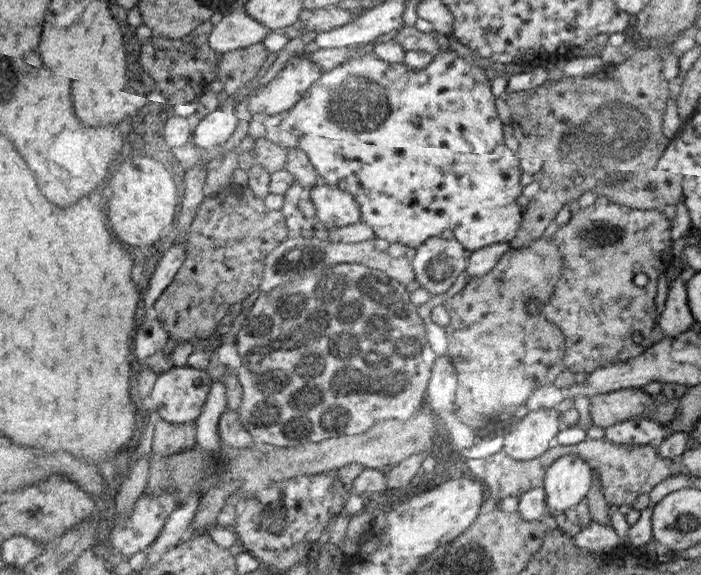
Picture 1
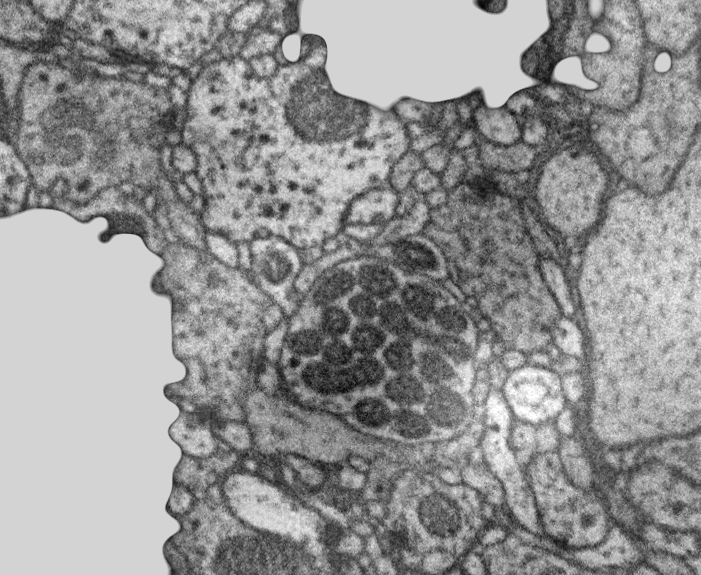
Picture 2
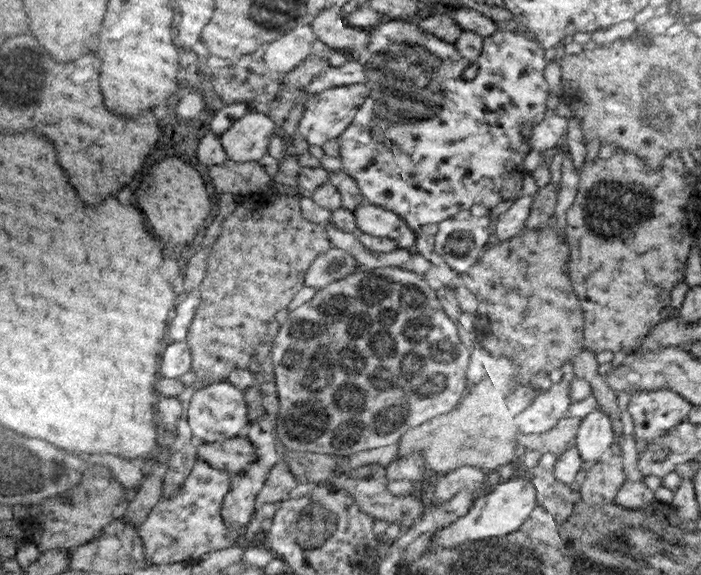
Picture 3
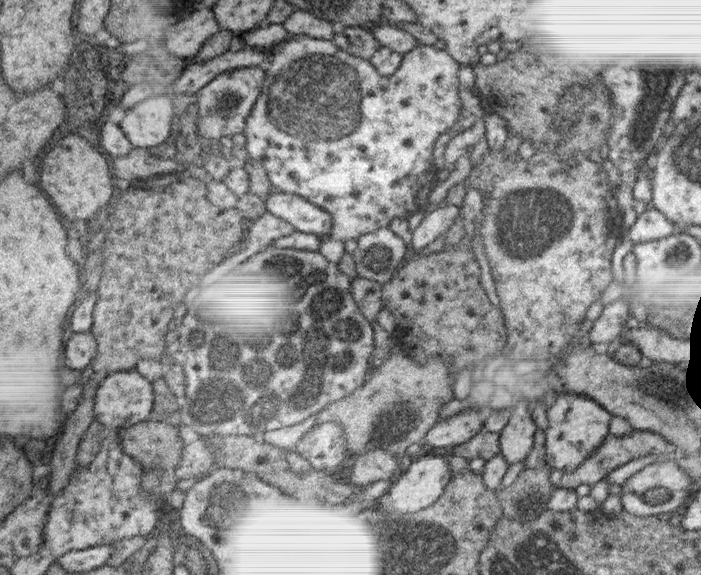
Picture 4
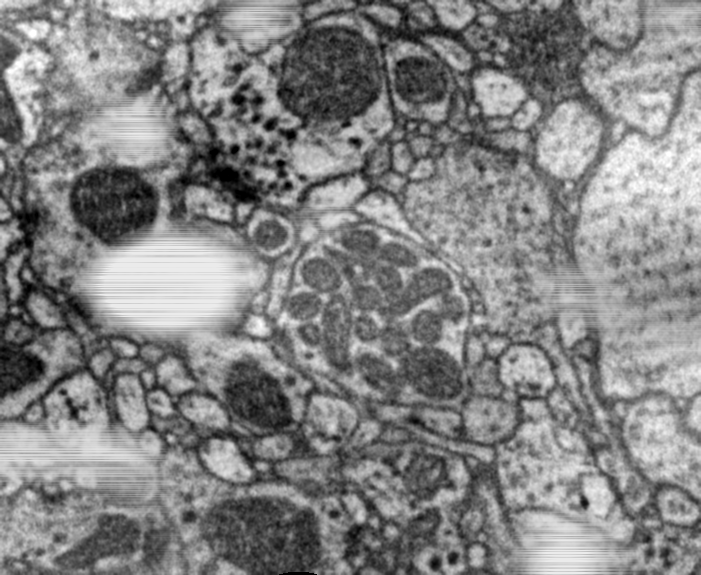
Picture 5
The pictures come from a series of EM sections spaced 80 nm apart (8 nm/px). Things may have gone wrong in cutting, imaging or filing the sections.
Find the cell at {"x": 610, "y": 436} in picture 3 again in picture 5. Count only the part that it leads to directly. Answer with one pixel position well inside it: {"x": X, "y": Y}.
{"x": 129, "y": 395}

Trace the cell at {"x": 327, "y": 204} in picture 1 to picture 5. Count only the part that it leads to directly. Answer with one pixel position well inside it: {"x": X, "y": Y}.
{"x": 342, "y": 193}

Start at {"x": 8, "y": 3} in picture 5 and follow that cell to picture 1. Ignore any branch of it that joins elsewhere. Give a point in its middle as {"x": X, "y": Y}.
{"x": 674, "y": 7}

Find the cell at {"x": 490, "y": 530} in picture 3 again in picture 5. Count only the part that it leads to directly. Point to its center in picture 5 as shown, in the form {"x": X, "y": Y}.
{"x": 220, "y": 456}

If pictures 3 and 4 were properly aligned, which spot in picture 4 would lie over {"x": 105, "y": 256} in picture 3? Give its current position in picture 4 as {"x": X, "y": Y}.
{"x": 7, "y": 244}

